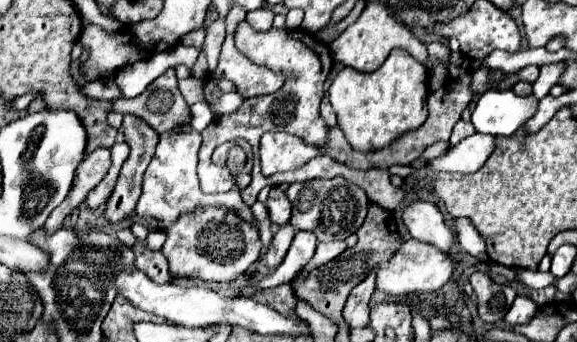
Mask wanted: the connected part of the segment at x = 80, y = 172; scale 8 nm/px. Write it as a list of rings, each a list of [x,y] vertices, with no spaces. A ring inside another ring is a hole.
[[[96,148],[82,160],[82,164],[76,170],[72,190],[68,192],[66,200],[52,212],[52,216],[44,224],[44,228],[50,234],[56,232],[58,228],[62,228],[64,218],[84,202],[84,196],[88,196],[88,192],[92,188],[96,188],[100,184],[100,180],[106,176],[108,168],[110,168],[110,150],[108,148]]]

